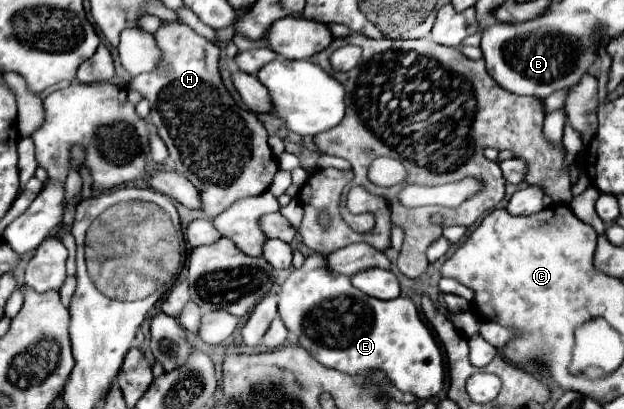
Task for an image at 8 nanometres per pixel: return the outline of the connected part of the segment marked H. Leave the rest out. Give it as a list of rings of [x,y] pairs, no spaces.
[[[161,21],[161,27],[153,33],[161,57],[159,65],[151,73],[141,73],[129,83],[129,91],[141,93],[143,99],[151,103],[151,119],[157,127],[159,137],[169,149],[169,157],[175,163],[175,171],[185,175],[197,189],[203,201],[203,213],[211,221],[221,211],[225,211],[233,201],[241,197],[253,197],[267,191],[275,173],[277,159],[267,145],[267,131],[255,113],[235,105],[229,91],[221,83],[219,75],[219,47],[205,37],[197,35],[191,27],[183,23]]]

